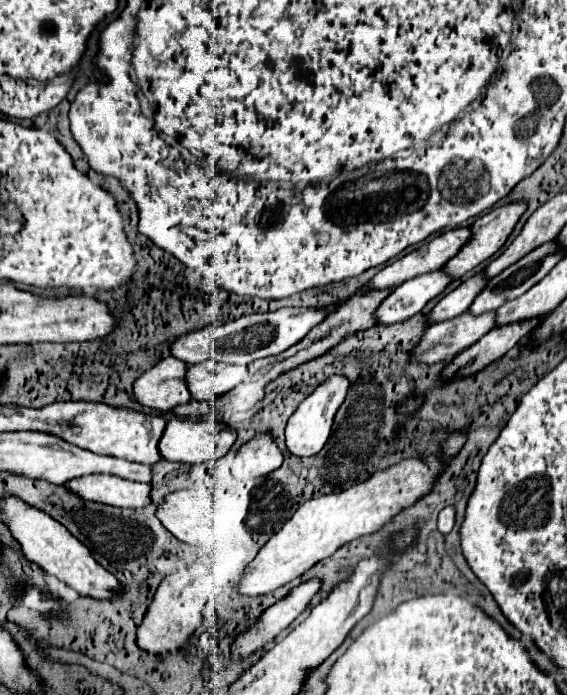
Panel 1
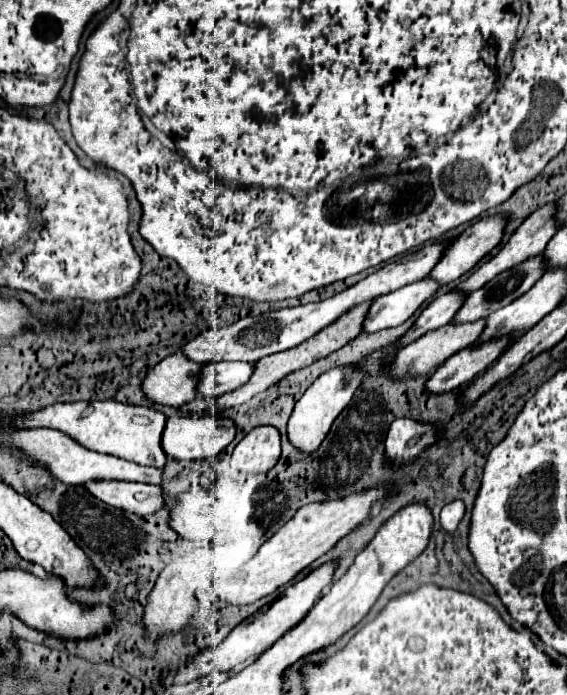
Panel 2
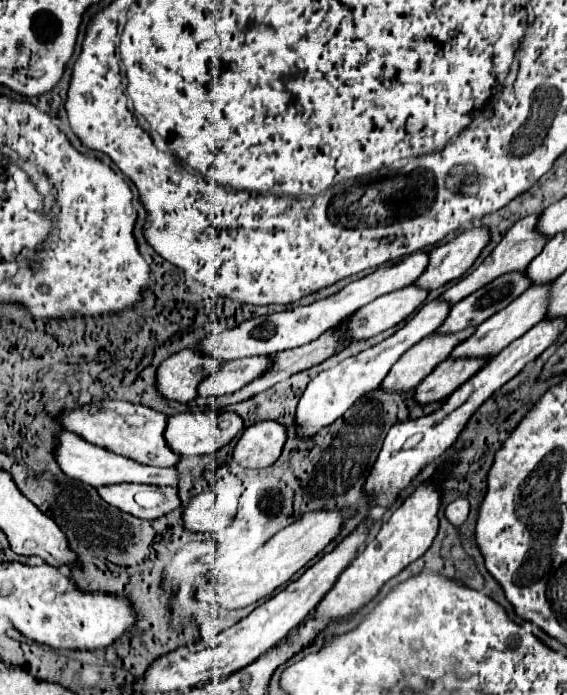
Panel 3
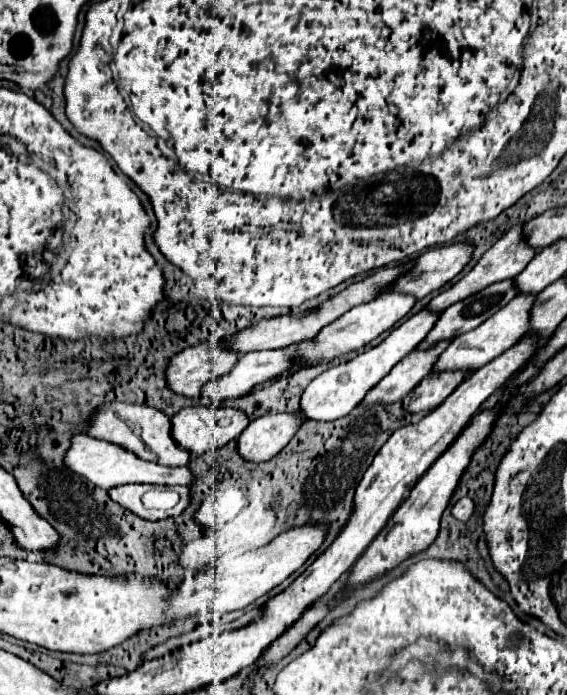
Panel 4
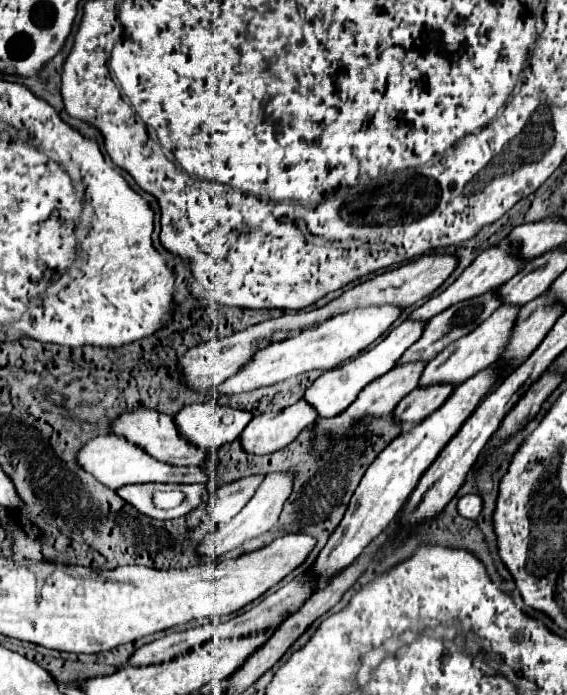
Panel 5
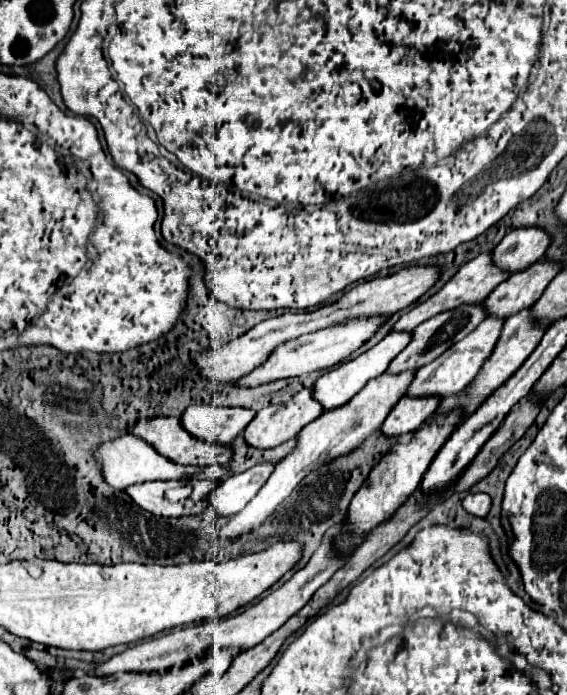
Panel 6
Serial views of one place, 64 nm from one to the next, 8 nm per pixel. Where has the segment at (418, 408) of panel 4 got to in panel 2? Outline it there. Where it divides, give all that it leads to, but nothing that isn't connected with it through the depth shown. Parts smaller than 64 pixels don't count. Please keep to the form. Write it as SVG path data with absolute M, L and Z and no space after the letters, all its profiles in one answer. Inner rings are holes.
M500 340L500 344L482 344L480 348L466 348L456 352L444 364L440 364L434 374L430 374L430 378L426 380L426 392L440 394L474 380L492 362L498 360L506 346L508 340Z

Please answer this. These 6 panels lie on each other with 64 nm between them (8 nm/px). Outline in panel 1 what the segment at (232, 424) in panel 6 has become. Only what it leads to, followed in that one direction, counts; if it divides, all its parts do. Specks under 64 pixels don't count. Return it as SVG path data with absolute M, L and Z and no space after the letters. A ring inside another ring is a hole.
M172 416L170 422L166 424L166 430L164 430L162 440L158 444L158 450L166 460L198 464L198 462L222 458L230 450L230 446L234 444L234 440L236 440L236 432L228 424L218 422L214 418L194 418L192 420L192 418Z

